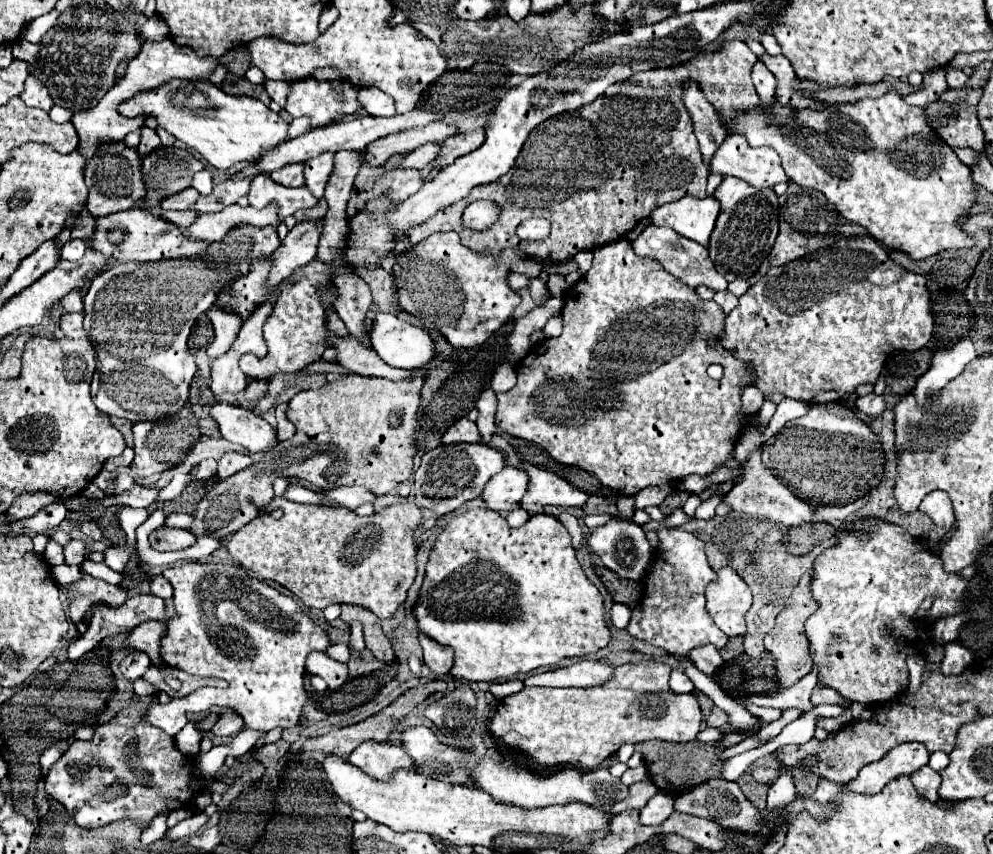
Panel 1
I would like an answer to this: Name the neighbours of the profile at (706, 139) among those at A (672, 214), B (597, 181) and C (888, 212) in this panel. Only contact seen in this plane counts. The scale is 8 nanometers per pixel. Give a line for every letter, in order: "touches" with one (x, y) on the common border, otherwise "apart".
A: apart
B: touches (690, 116)
C: touches (724, 127)

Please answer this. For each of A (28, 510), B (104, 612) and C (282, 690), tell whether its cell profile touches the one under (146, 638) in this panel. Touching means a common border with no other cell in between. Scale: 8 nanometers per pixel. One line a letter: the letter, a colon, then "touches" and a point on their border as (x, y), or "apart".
A: apart
B: touches (147, 621)
C: touches (160, 641)

